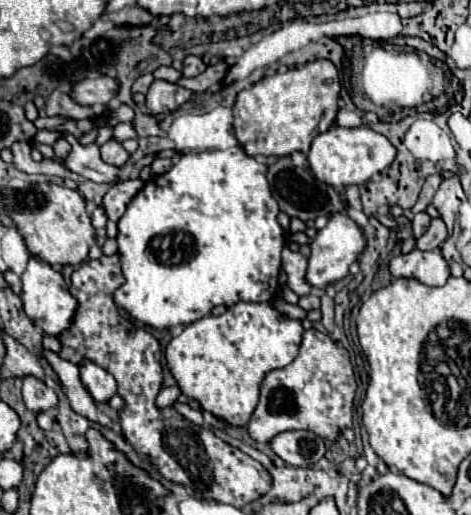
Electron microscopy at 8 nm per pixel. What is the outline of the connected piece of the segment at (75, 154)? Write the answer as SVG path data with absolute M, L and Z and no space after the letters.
M103 126L99 129L99 136L97 136L93 144L89 146L81 146L77 144L77 140L73 136L67 136L67 140L71 142L73 150L71 154L61 160L61 164L65 168L69 168L71 172L77 172L81 174L83 178L87 180L93 180L93 182L107 182L107 184L113 184L117 182L117 174L119 174L119 168L117 166L111 166L107 162L101 160L99 156L99 148L101 144L112 138L113 128L109 126Z

